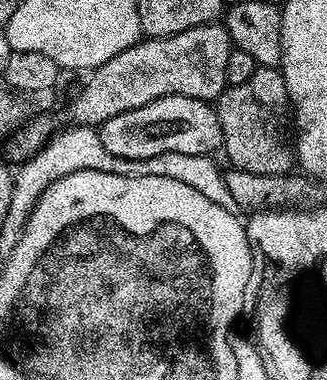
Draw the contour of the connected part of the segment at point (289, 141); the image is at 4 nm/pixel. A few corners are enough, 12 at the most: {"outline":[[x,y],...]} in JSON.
{"outline":[[258,66],[216,100],[230,167],[295,166],[278,67]]}

